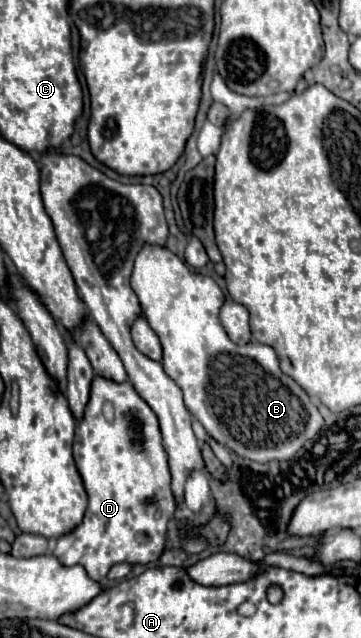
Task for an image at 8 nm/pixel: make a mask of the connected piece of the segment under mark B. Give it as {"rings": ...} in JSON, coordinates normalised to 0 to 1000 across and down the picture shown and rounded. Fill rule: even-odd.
{"rings":[[[404,382],[371,414],[366,455],[393,473],[416,514],[449,536],[454,583],[499,605],[515,639],[548,655],[576,683],[587,683],[604,696],[626,699],[670,718],[704,718],[704,724],[781,724],[814,718],[820,708],[892,674],[892,649],[859,621],[776,580],[765,552],[748,542],[693,536],[687,555],[665,555],[665,542],[632,530],[604,498],[609,480],[620,476],[620,461],[582,433],[532,429],[526,420],[465,389]]]}

